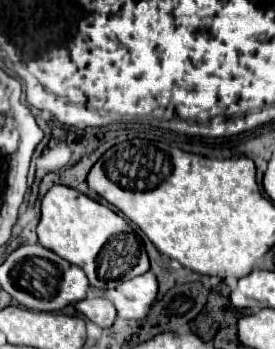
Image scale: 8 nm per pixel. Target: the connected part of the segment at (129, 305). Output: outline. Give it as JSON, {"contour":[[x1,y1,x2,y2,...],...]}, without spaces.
{"contour":[[146,272,142,276,122,282,114,290,106,290,106,292,94,290,94,294,100,294,100,296,106,296,108,300,112,300,118,310,118,318,142,320,150,314,150,308,156,300,158,282,152,272]]}

